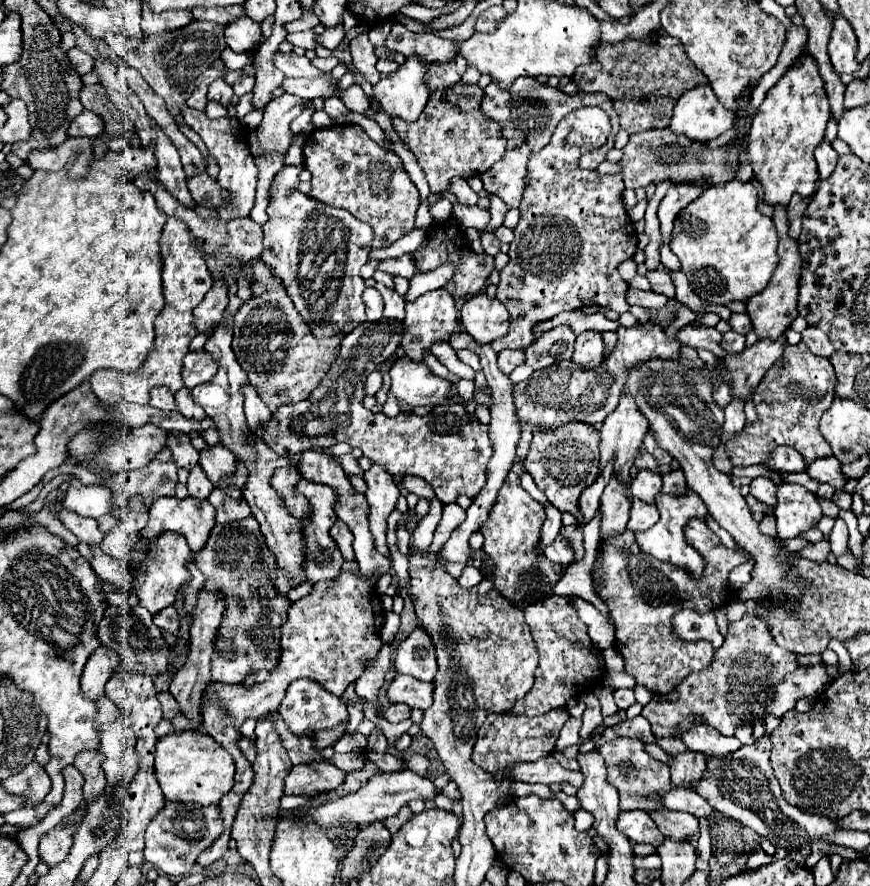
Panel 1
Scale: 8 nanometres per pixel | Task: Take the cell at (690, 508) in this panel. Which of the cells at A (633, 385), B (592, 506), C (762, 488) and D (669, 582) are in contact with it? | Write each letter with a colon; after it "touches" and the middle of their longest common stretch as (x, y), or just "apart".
A: touches (700, 498)
B: apart
C: apart
D: touches (672, 562)

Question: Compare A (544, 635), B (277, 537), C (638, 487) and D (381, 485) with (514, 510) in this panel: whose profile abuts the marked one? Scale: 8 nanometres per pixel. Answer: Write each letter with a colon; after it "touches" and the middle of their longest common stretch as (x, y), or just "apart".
A: touches (536, 602)
B: apart
C: apart
D: apart

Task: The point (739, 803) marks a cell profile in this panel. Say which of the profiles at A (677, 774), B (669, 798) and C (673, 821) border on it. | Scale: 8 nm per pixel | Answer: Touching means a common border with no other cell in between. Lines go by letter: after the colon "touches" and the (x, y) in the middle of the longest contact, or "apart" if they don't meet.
A: touches (699, 777)
B: touches (698, 794)
C: apart

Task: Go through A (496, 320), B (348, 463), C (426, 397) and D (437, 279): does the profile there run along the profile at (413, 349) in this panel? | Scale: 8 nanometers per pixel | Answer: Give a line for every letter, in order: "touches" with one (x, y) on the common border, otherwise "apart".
A: touches (460, 321)
B: apart
C: touches (413, 361)
D: touches (423, 294)

